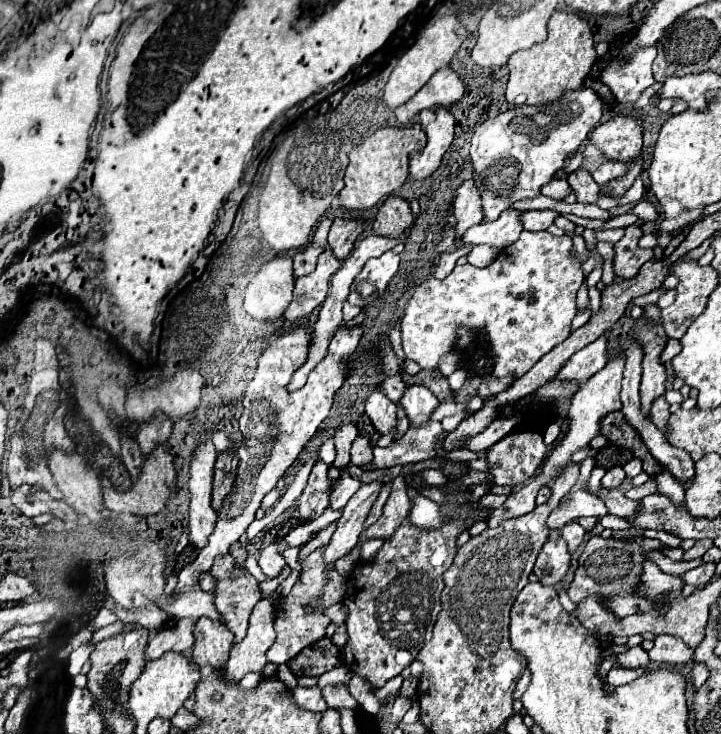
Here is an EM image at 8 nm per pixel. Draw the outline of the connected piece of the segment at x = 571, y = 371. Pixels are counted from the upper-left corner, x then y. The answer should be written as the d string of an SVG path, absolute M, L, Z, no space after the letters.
M600 336L596 342L588 344L580 352L576 352L564 368L558 372L556 378L560 380L580 380L586 382L590 376L594 376L604 364L608 364L608 338Z

